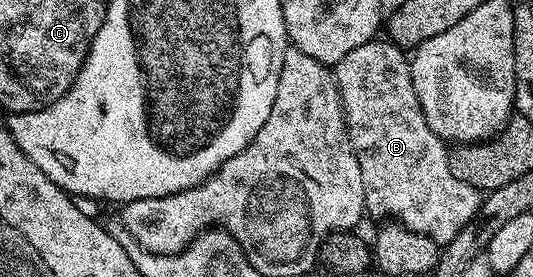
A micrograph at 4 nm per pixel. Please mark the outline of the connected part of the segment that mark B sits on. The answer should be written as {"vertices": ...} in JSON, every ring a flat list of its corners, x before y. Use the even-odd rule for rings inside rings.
{"vertices":[[374,37,367,45,351,49,343,61,335,64,341,114,349,144,359,161,359,169,363,169,366,212,381,219,377,221,393,220,402,223,407,229,423,233,437,244,444,245,457,236,463,225,476,217,483,195,467,185,467,181,459,181,459,177,451,173,450,148,445,140,433,132,431,125,427,125,427,117,423,117,423,109,411,81,410,62,410,56,385,37]]}

